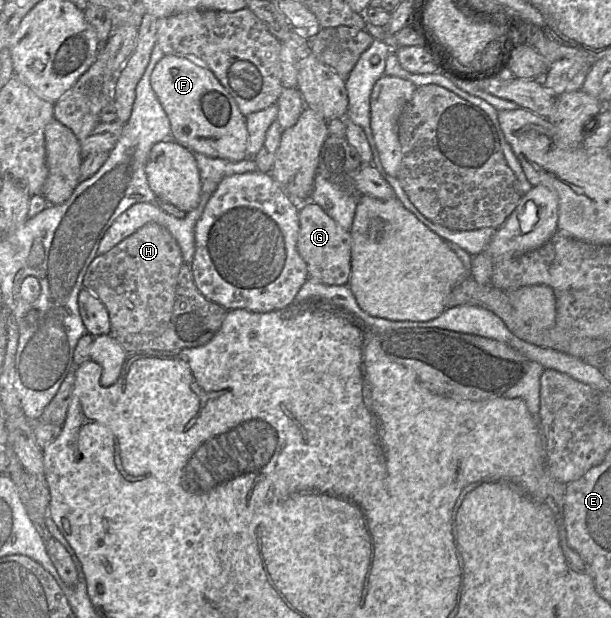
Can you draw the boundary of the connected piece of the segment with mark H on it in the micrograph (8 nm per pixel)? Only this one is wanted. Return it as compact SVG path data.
M151 222L127 237L89 265L83 287L106 307L111 333L135 334L162 331L175 301L178 274L184 264L180 247L170 232Z

